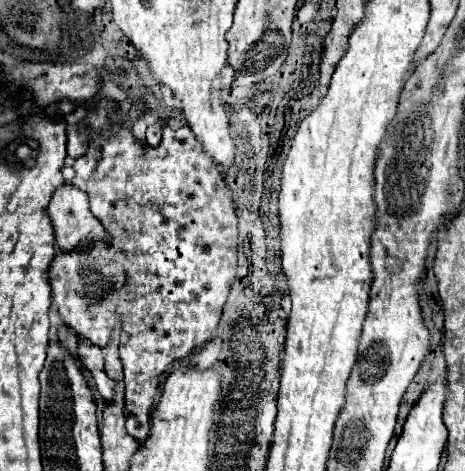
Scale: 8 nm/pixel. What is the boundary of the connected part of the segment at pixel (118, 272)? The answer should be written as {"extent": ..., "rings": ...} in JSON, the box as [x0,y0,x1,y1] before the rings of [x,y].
{"extent":[50,126,238,442],"rings":[[[114,126],[112,128],[112,136],[104,138],[98,136],[96,140],[92,140],[88,152],[80,158],[76,158],[74,162],[74,170],[76,170],[76,178],[72,180],[72,186],[84,190],[90,198],[90,210],[92,214],[108,228],[108,232],[112,234],[112,246],[104,248],[104,246],[94,246],[92,252],[58,252],[52,266],[50,266],[50,286],[52,286],[52,298],[58,304],[62,322],[72,328],[76,334],[86,336],[90,342],[104,346],[108,342],[110,336],[110,322],[118,322],[122,320],[122,334],[120,334],[120,360],[124,366],[124,384],[126,384],[126,404],[128,404],[128,420],[126,420],[126,428],[130,436],[136,436],[136,440],[144,442],[144,436],[148,436],[148,428],[150,428],[150,408],[154,404],[154,396],[158,390],[158,376],[174,362],[174,360],[182,360],[188,358],[196,346],[202,346],[204,342],[208,342],[214,336],[214,330],[218,326],[220,320],[220,312],[222,306],[226,302],[226,296],[230,292],[230,286],[236,278],[236,264],[238,264],[238,216],[236,216],[236,204],[232,198],[232,190],[228,188],[224,176],[220,176],[220,172],[216,172],[216,166],[212,164],[212,160],[208,160],[208,156],[204,156],[204,152],[200,152],[200,144],[196,144],[196,138],[192,136],[192,132],[188,132],[188,126],[182,126],[178,130],[172,130],[170,126],[166,126],[166,134],[162,138],[162,144],[158,148],[150,148],[146,146],[142,150],[142,146],[138,144],[138,140],[134,138],[132,130],[124,128],[124,126]]]}

